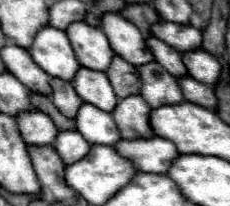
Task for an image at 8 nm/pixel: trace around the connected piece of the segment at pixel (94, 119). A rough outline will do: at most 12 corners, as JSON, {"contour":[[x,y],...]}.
{"contour":[[87,102],[75,126],[89,144],[121,138],[111,114]]}

